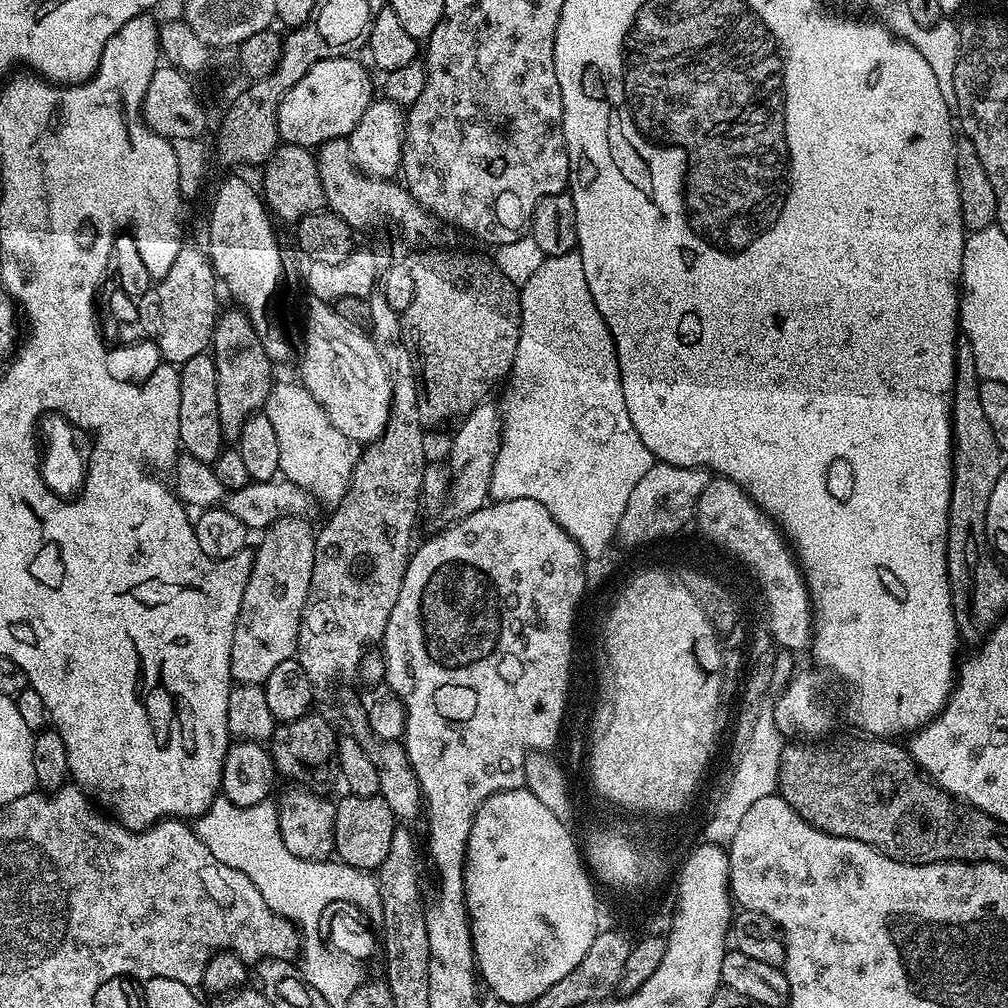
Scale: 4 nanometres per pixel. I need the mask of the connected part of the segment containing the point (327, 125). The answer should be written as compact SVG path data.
M352 56L319 60L300 81L281 98L278 106L278 134L286 144L297 144L309 150L328 140L348 137L358 126L362 114L372 103L374 93L368 72Z

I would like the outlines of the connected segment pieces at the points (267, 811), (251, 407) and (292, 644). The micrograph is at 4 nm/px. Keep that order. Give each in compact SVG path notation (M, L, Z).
M217 795L213 800L207 812L201 816L195 817L194 831L199 840L206 846L210 846L210 854L218 858L218 862L226 862L226 866L234 866L234 870L242 870L258 886L266 906L274 910L280 916L286 917L292 921L298 929L298 935L302 941L298 953L298 967L303 975L304 981L314 990L320 989L320 950L328 950L327 942L324 940L324 932L316 927L321 927L321 909L326 907L327 903L336 901L336 896L346 896L346 902L354 902L359 911L374 914L374 922L382 921L382 898L380 897L380 888L376 884L375 875L372 872L362 872L358 868L351 868L348 864L341 864L335 859L326 860L303 860L290 850L282 842L282 834L278 830L278 814L276 813L276 804L265 802L263 804L254 804L252 806L238 806L230 802L223 796Z
M235 306L229 308L229 312L221 311L216 317L210 355L218 378L218 418L222 434L225 441L235 442L249 416L263 409L274 383L274 361L266 354L248 315Z
M289 515L279 517L268 528L264 529L260 537L260 545L255 545L254 555L252 557L252 569L250 570L250 578L246 582L246 590L242 594L242 606L238 610L238 618L234 626L234 638L230 642L230 674L236 684L258 684L263 685L266 678L270 678L271 671L274 666L279 666L281 662L293 659L296 655L296 643L298 642L298 630L300 629L300 619L302 618L302 610L306 606L306 594L310 594L310 574L314 570L314 546L316 545L316 537L314 528L307 524L303 515Z

